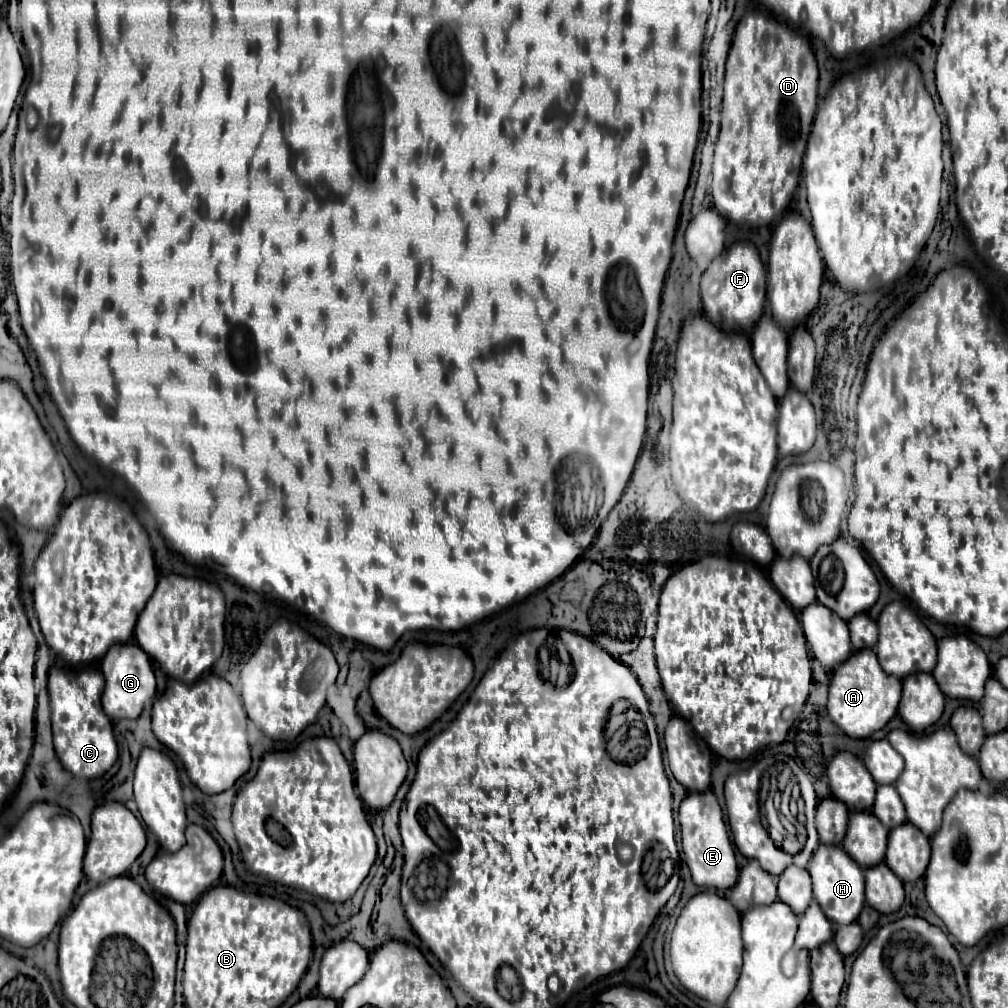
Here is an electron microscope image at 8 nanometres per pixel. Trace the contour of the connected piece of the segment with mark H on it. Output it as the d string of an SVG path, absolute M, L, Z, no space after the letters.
M821 843L817 847L817 851L813 853L813 859L809 861L807 871L813 879L813 897L821 905L827 919L833 923L839 923L839 925L857 921L857 917L863 909L863 903L865 903L863 869L859 869L859 865L855 865L855 861L851 861L851 857L847 857L847 853L843 853L843 847Z

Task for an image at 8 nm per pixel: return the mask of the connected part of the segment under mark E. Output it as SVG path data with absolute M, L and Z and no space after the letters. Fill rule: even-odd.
M707 789L707 793L689 793L679 807L679 823L681 823L681 843L685 851L685 861L691 869L693 881L699 887L717 887L717 889L733 887L739 875L737 859L731 839L727 835L723 811L713 791Z

